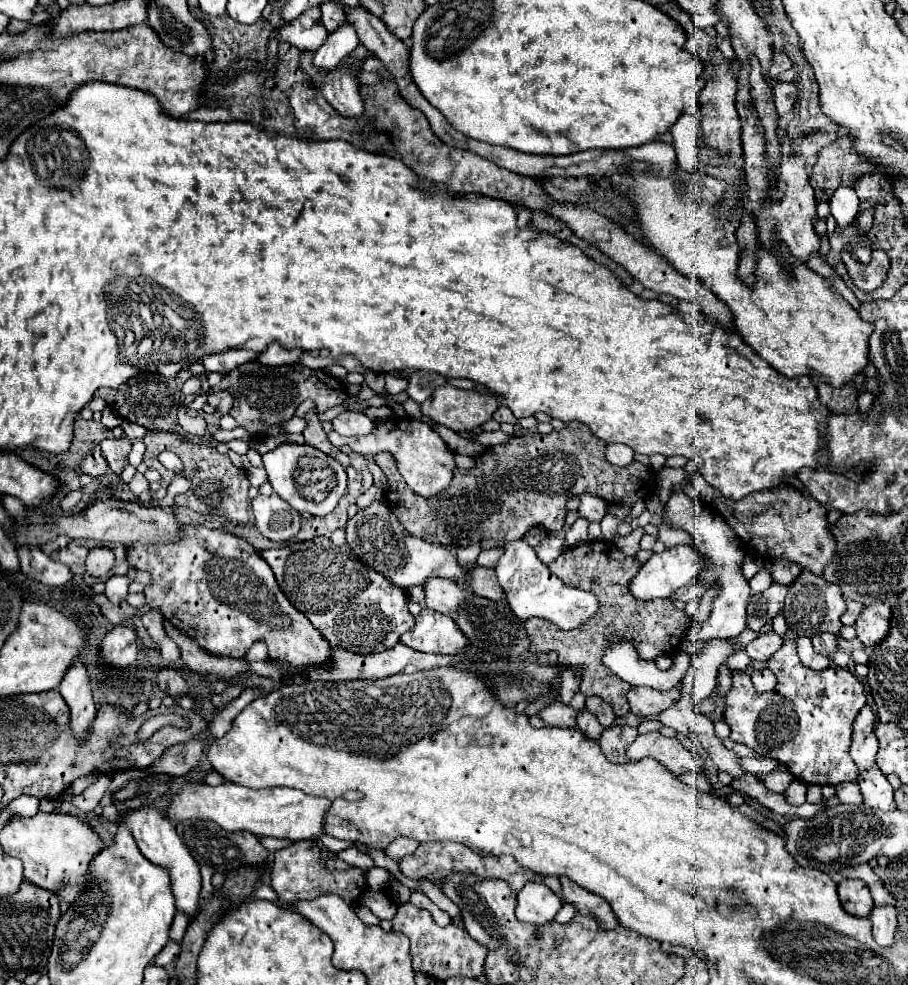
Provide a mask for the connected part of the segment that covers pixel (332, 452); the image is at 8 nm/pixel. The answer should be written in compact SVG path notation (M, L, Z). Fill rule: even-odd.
M312 408L310 412L306 412L304 420L306 420L306 428L304 428L302 434L304 434L306 444L310 444L310 446L322 450L324 454L336 458L342 466L350 466L350 462L348 462L348 454L344 454L340 448L336 448L336 446L330 444L326 432L324 432L324 428L322 428L322 422L318 420L318 410Z

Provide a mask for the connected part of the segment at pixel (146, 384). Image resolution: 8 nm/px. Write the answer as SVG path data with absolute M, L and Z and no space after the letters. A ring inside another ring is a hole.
M186 370L178 372L174 378L166 378L166 376L154 374L154 372L142 372L142 374L136 374L136 376L128 378L116 390L100 388L98 390L98 396L102 396L110 408L114 408L122 418L126 418L130 422L136 422L136 424L140 424L140 426L144 426L148 430L172 432L172 434L186 436L186 432L180 428L180 424L176 420L176 412L178 412L180 388L182 388L184 380L190 378L190 376L192 374L186 372Z

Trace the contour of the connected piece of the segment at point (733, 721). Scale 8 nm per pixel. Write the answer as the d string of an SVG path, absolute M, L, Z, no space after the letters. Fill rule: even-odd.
M784 640L782 648L774 658L766 662L758 662L758 666L750 666L742 672L732 672L732 688L730 692L730 722L732 728L732 740L742 742L750 746L754 752L764 754L780 754L780 762L792 772L800 782L806 784L842 784L842 782L854 782L858 778L858 768L854 760L850 758L850 730L854 724L854 718L864 708L864 688L860 680L850 674L846 668L826 668L824 672L816 672L810 668L804 668L798 654L796 654L796 642ZM754 668L770 668L778 684L770 692L756 692L751 681Z

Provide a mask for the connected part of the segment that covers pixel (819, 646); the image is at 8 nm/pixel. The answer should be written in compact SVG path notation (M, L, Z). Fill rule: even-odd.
M818 634L818 636L812 638L812 644L824 656L832 656L836 652L836 638L834 638L834 634Z

